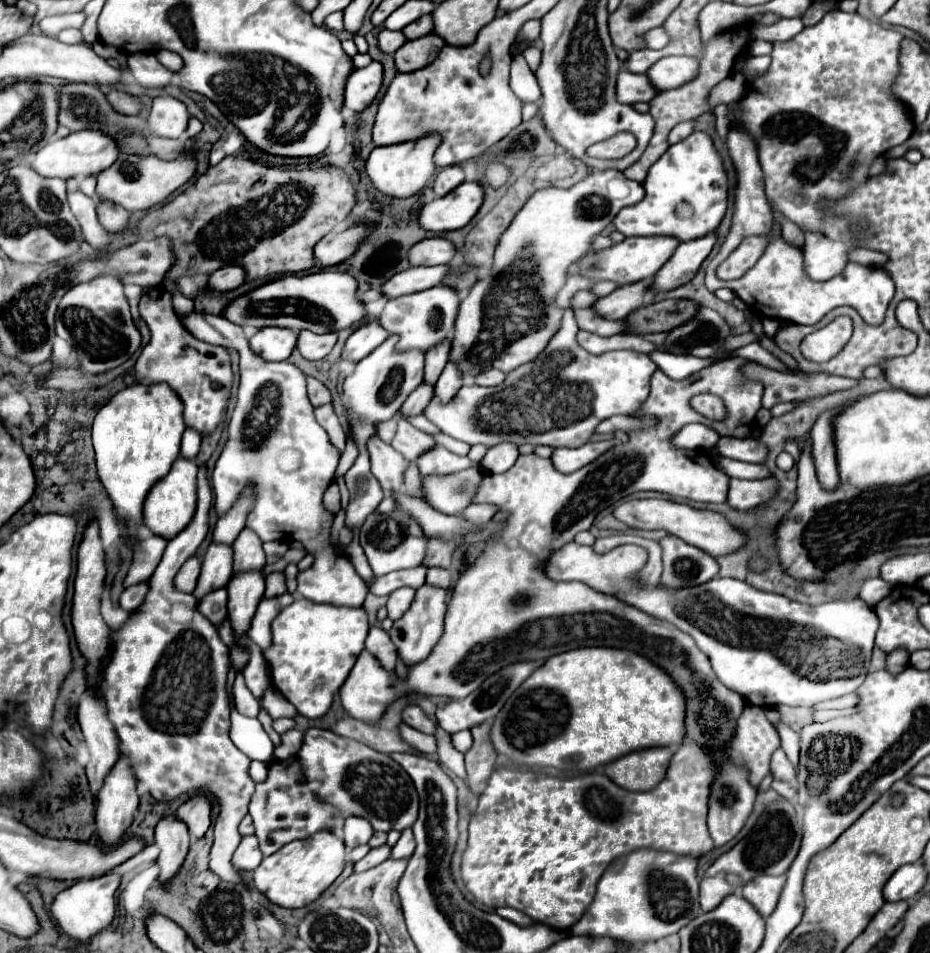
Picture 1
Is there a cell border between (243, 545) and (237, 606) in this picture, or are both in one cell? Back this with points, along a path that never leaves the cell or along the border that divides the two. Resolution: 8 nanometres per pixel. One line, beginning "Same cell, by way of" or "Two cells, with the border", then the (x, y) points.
Two cells, with the border (234, 573), (243, 572), (246, 570), (250, 571), (263, 569)

